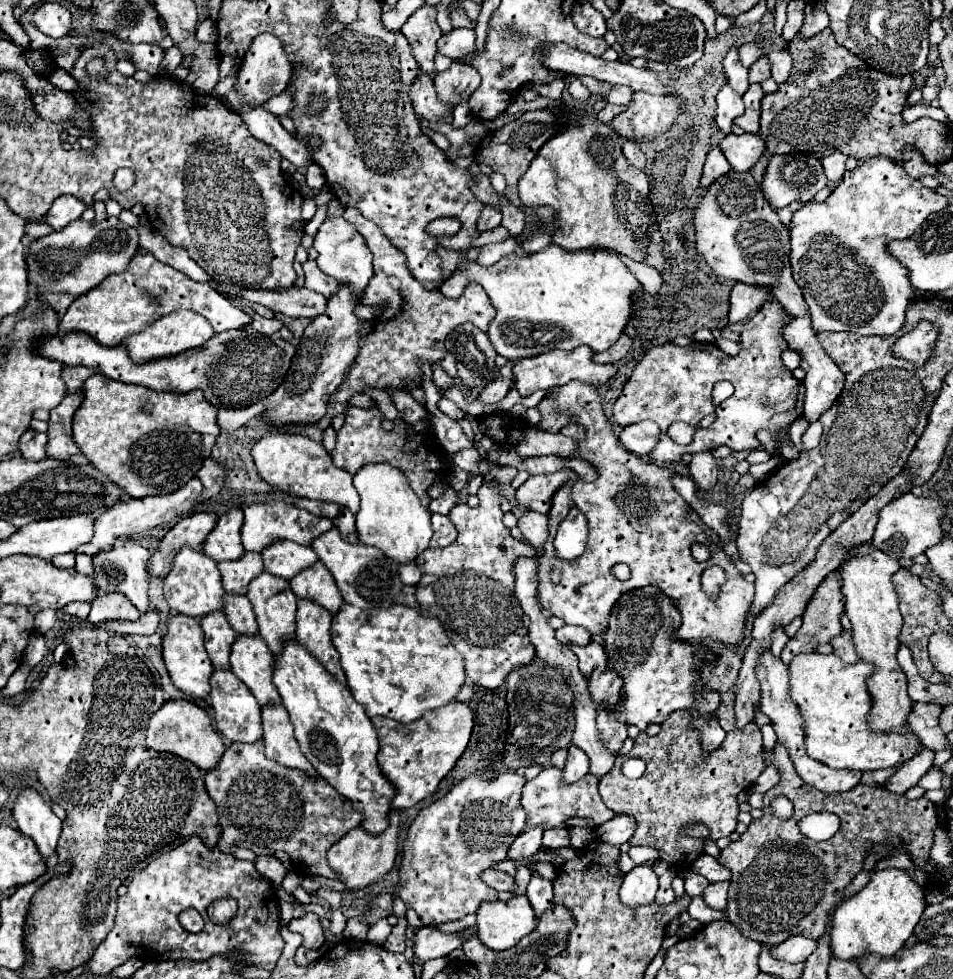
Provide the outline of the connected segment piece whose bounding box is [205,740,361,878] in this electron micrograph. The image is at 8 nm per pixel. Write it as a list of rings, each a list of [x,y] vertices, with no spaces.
[[[263,740],[253,742],[253,744],[235,742],[225,750],[217,770],[211,770],[205,774],[205,788],[217,806],[221,830],[229,832],[229,834],[233,832],[235,842],[247,840],[261,848],[287,852],[291,856],[293,870],[299,876],[319,874],[325,878],[337,878],[337,874],[327,864],[325,854],[337,840],[341,840],[349,830],[353,830],[361,822],[361,814],[355,812],[351,808],[351,802],[347,798],[343,798],[341,794],[337,794],[337,790],[333,790],[333,786],[329,786],[323,778],[319,778],[319,776],[309,778],[301,770],[285,768],[285,766],[269,760],[263,754]]]

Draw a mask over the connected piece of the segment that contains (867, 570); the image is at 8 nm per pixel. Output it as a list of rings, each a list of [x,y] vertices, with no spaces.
[[[861,544],[849,550],[839,572],[843,578],[845,594],[845,612],[853,624],[853,644],[859,654],[859,660],[871,662],[875,666],[873,674],[867,678],[867,688],[873,698],[869,712],[869,726],[873,732],[897,732],[905,726],[905,720],[911,712],[913,702],[907,698],[907,676],[897,662],[899,632],[903,618],[897,608],[897,594],[893,588],[893,574],[899,570],[899,562],[889,558],[881,550]]]

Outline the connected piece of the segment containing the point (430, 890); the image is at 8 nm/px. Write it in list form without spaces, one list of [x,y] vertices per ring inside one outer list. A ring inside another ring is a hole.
[[[499,774],[493,780],[485,776],[469,776],[455,784],[441,800],[435,800],[431,806],[419,812],[413,820],[407,840],[403,844],[403,860],[399,866],[399,884],[395,886],[393,894],[405,902],[407,908],[413,908],[421,918],[421,924],[441,924],[451,920],[461,920],[467,914],[475,914],[479,904],[489,900],[497,900],[497,890],[489,888],[479,874],[487,868],[505,860],[505,854],[513,840],[525,828],[525,810],[519,804],[521,788],[527,780],[517,774]]]

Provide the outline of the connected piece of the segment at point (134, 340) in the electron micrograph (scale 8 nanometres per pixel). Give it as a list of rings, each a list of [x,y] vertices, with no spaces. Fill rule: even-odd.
[[[177,310],[169,316],[163,316],[161,320],[149,324],[145,330],[141,330],[139,334],[133,334],[125,340],[125,348],[131,356],[131,360],[135,364],[145,364],[145,362],[153,362],[159,358],[169,358],[169,356],[177,356],[185,350],[203,346],[209,338],[213,336],[213,328],[209,326],[209,322],[201,316],[195,314],[191,310]]]

